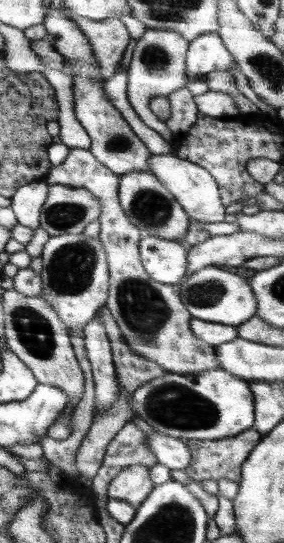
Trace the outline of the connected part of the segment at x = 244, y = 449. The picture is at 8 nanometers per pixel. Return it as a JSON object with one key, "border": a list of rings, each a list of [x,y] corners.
{"border":[[[256,428],[243,431],[239,435],[225,437],[217,440],[189,440],[186,442],[190,451],[193,452],[193,462],[186,468],[189,480],[192,483],[219,482],[222,478],[231,480],[235,483],[241,482],[243,475],[243,464],[248,456],[256,448],[256,444],[260,442],[263,435],[257,432]]]}

